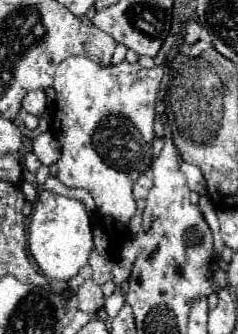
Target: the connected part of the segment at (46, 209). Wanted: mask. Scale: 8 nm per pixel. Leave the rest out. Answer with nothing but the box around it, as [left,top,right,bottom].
[28,190,92,280]

